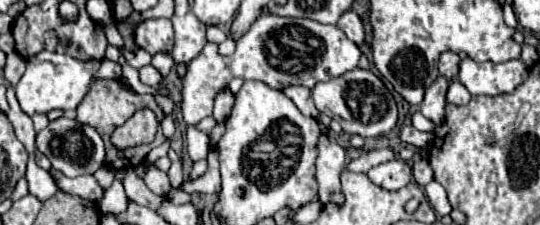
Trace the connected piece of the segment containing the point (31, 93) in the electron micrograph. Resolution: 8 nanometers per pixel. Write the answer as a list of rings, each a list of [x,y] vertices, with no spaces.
[[[42,50],[36,56],[32,56],[26,64],[26,72],[16,84],[16,98],[20,102],[20,108],[32,116],[36,112],[48,114],[54,108],[60,110],[76,110],[86,92],[90,90],[90,84],[100,68],[100,60],[78,60],[68,54],[58,54],[50,50]]]

